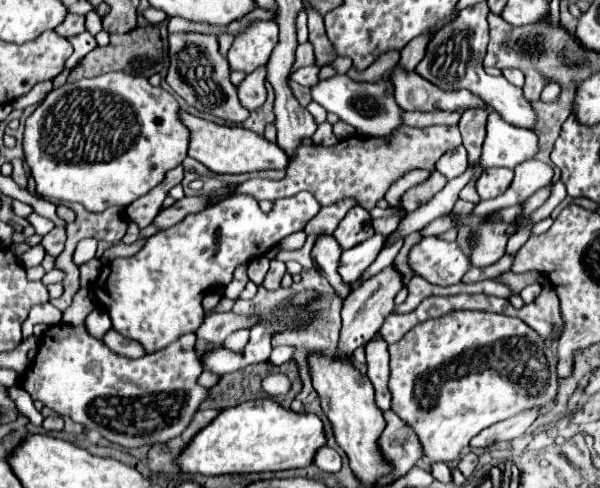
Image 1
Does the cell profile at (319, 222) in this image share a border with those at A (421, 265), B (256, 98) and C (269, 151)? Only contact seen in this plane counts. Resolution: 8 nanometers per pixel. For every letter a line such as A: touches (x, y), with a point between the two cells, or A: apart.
A: apart
B: apart
C: apart

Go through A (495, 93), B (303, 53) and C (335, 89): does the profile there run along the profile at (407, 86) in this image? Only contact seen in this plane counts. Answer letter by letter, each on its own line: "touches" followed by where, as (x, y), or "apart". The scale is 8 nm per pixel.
A: touches (452, 90)
B: apart
C: touches (397, 104)

